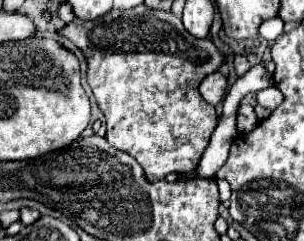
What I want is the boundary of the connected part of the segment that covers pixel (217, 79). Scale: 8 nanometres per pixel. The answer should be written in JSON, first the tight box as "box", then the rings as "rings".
{"box":[199,71,227,105],"rings":[[[217,71],[213,75],[207,75],[199,87],[203,99],[209,103],[209,105],[217,105],[225,93],[227,93],[227,79]]]}

